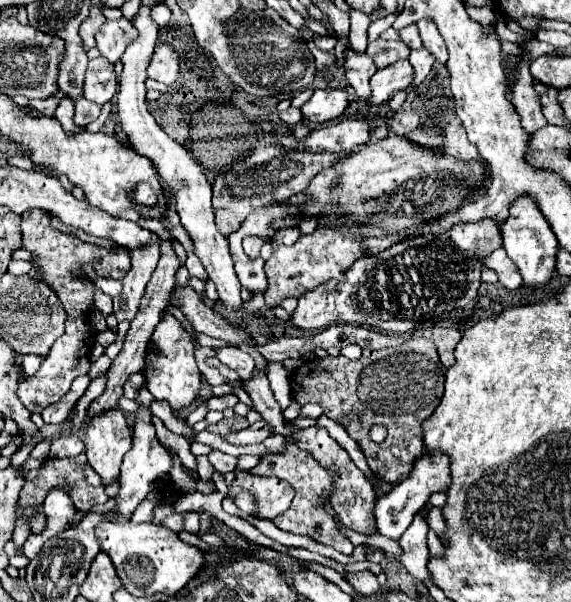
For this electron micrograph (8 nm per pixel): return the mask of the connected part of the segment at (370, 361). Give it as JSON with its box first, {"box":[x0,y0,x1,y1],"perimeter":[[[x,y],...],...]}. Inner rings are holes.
{"box":[290,337,444,485],"perimeter":[[[412,337],[398,347],[382,351],[366,349],[358,361],[346,357],[304,361],[290,373],[290,387],[292,397],[300,407],[318,403],[324,407],[324,415],[344,423],[348,435],[362,447],[372,473],[378,473],[382,481],[396,485],[412,473],[414,463],[424,453],[422,421],[432,415],[442,399],[444,367],[430,339]],[[374,425],[384,425],[388,429],[388,439],[374,443],[370,439],[370,429]]]}

